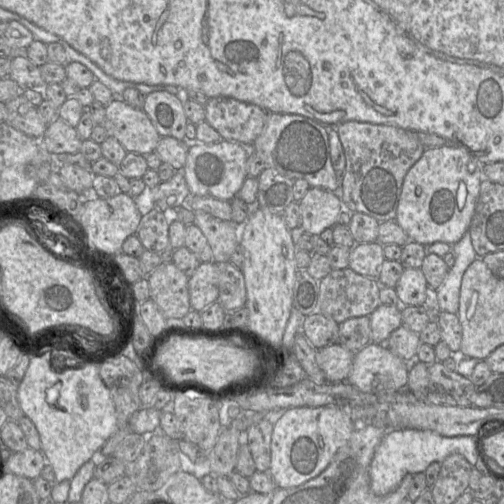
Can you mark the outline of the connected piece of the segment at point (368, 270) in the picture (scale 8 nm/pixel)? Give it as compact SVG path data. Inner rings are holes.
M377 241L355 243L350 250L348 267L360 275L377 279L385 260L383 247Z

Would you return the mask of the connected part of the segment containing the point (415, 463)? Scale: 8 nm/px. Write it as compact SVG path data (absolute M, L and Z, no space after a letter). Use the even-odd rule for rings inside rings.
M418 429L388 430L377 446L370 463L371 491L378 496L395 490L407 474L424 472L433 462L442 462L451 454L461 454L474 467L478 462L474 438L469 435L442 436L436 432Z

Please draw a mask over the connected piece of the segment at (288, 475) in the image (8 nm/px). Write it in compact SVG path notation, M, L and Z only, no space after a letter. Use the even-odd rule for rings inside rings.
M334 404L320 407L292 407L275 422L271 438L269 473L277 488L298 487L317 477L350 439L356 422L348 408Z

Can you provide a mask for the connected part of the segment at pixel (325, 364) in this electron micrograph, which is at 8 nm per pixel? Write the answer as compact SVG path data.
M339 343L319 348L316 362L330 382L346 381L352 369L354 353Z

